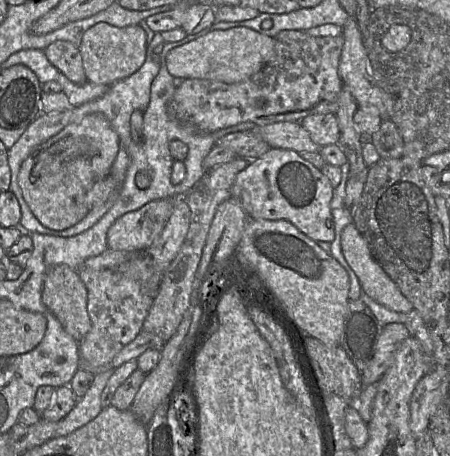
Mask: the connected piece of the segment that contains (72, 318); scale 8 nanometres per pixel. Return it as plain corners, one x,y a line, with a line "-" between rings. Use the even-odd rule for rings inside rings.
64,264
49,268
43,282
42,302
76,341
81,341
91,329
87,289
77,270

